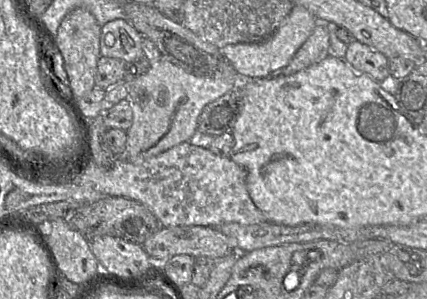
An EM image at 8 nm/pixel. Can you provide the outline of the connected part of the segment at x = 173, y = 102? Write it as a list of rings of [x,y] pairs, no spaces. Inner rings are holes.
[[[163,56],[150,69],[128,83],[128,99],[133,111],[133,122],[127,130],[123,157],[140,164],[178,144],[187,142],[197,130],[199,115],[210,102],[237,88],[241,77],[234,67],[223,59],[210,76],[196,76]]]

